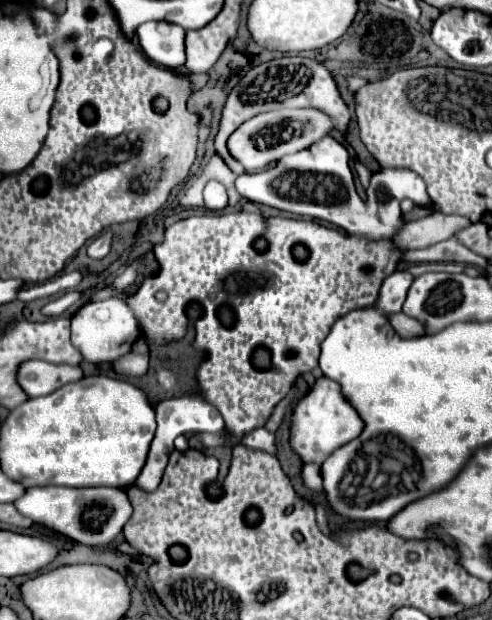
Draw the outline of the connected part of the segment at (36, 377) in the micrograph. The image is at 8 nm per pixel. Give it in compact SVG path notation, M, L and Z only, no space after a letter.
M39 359L25 361L17 369L17 383L29 397L49 395L61 385L67 385L81 377L83 377L81 367L55 365L55 363L45 363Z

